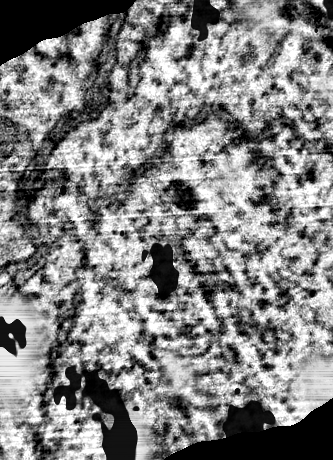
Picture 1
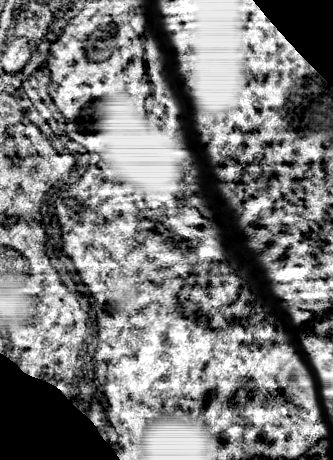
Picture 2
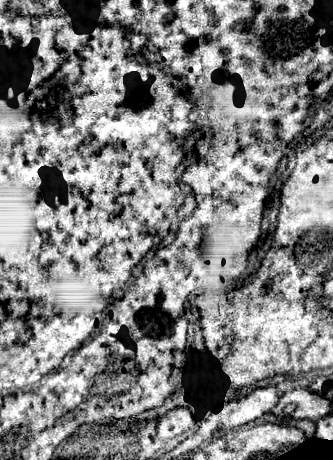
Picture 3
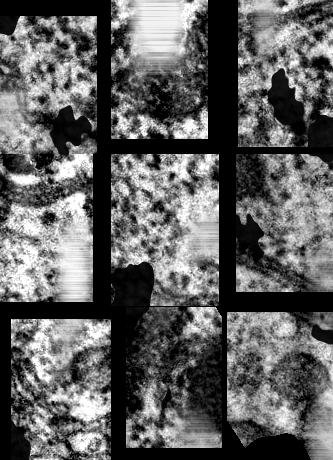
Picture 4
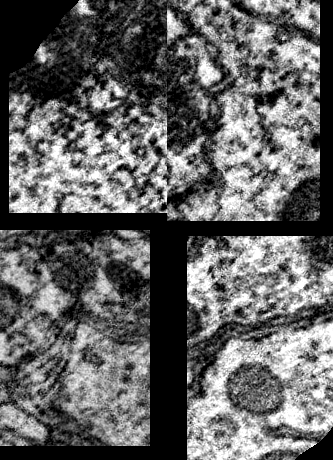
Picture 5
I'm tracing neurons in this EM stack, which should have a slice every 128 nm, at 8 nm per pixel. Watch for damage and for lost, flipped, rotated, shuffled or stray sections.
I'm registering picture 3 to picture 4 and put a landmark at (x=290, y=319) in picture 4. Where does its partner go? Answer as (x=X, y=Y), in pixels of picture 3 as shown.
(x=289, y=189)

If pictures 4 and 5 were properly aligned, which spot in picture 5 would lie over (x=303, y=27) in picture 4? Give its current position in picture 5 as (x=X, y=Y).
(x=290, y=46)

